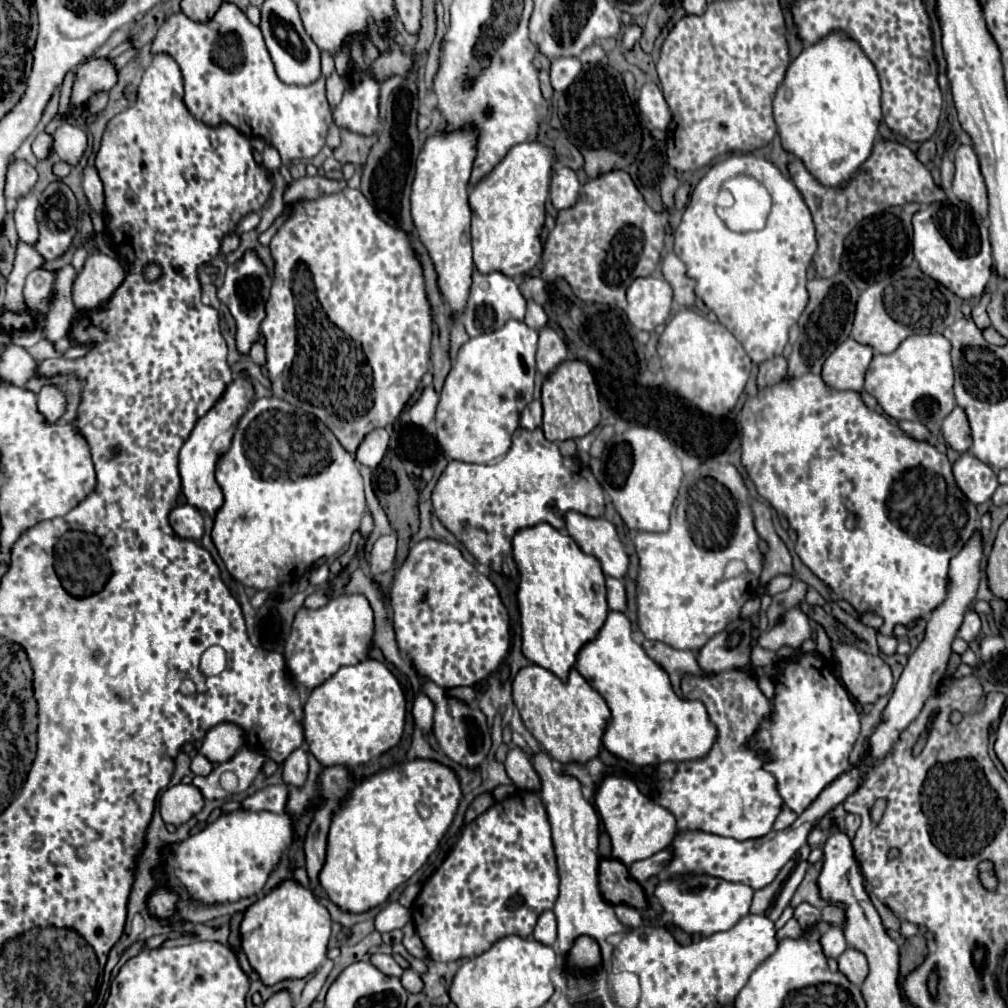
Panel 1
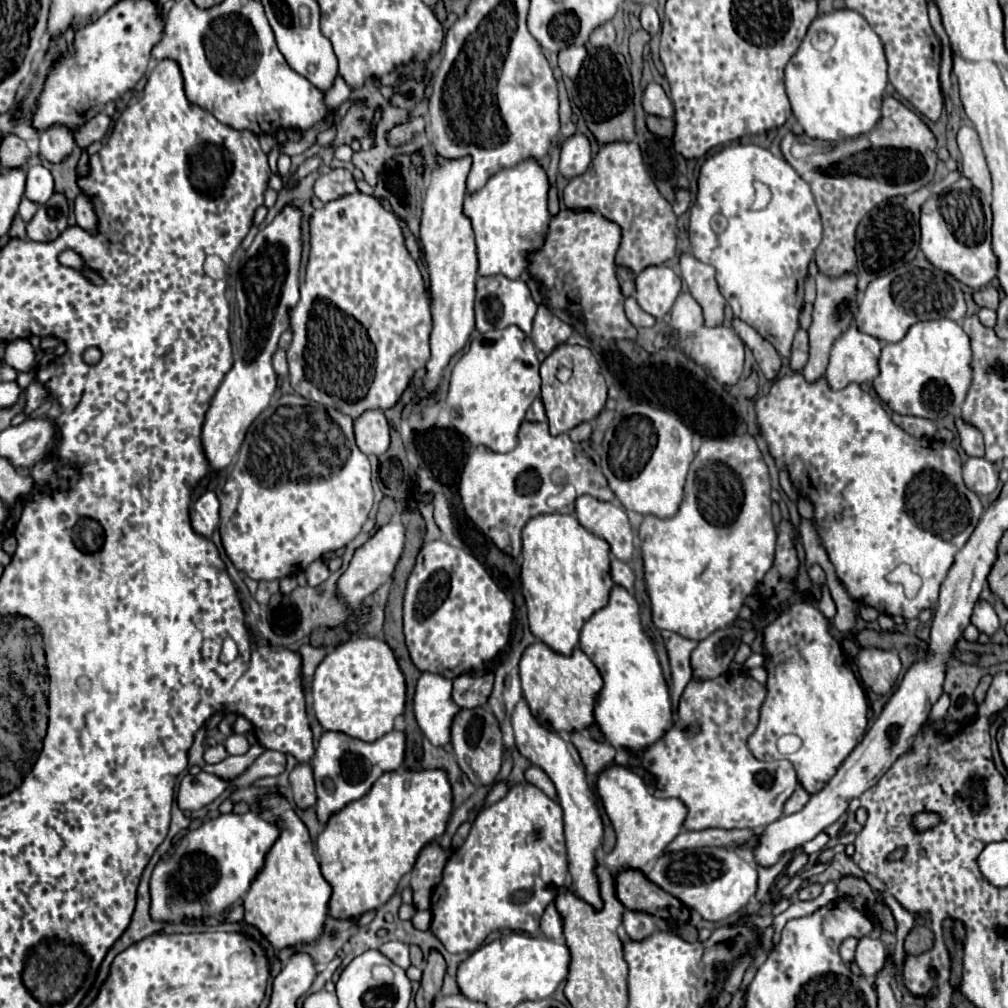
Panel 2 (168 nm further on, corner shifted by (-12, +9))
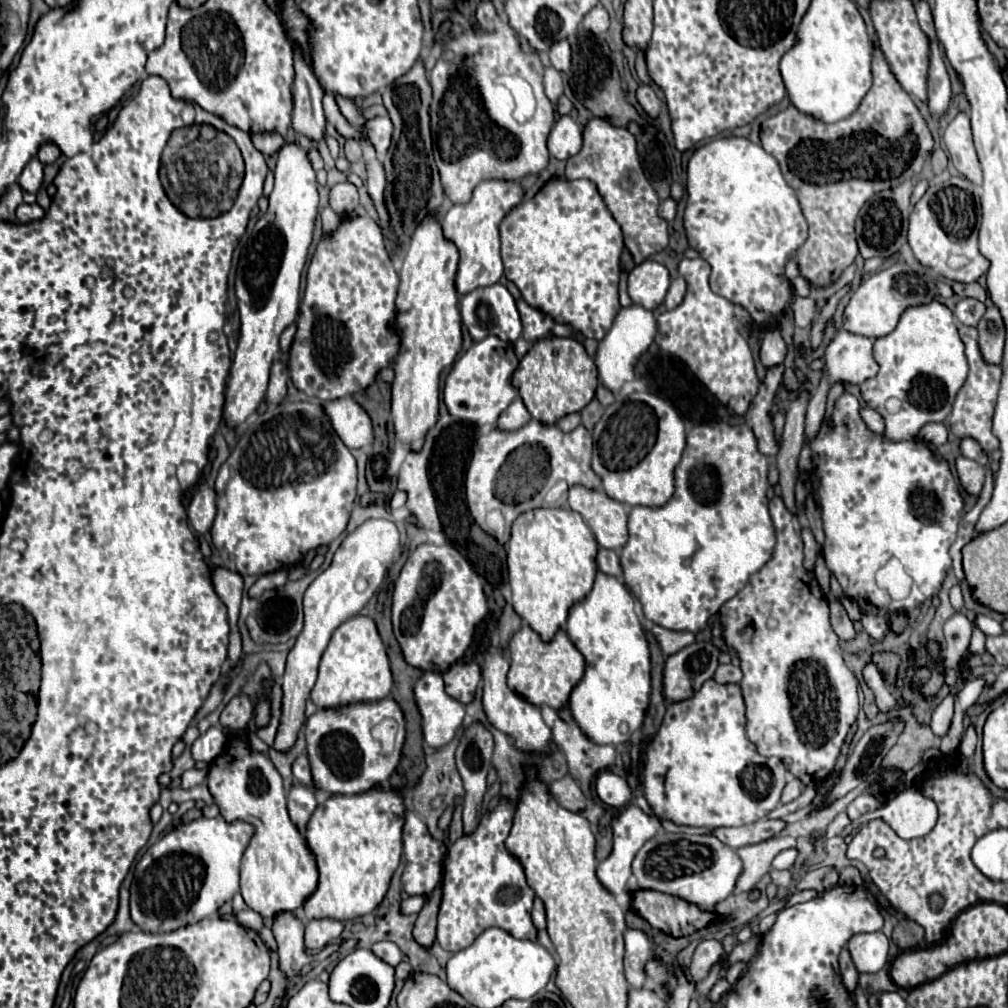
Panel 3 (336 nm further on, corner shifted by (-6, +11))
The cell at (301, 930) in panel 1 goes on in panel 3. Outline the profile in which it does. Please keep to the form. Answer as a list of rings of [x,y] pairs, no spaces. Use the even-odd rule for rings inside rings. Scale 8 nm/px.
[[[232,733],[226,751],[208,767],[208,789],[226,823],[246,821],[254,825],[254,835],[240,867],[240,891],[248,907],[268,919],[278,911],[300,909],[316,889],[318,869],[304,837],[288,817],[282,777],[268,753],[252,749],[246,737]]]

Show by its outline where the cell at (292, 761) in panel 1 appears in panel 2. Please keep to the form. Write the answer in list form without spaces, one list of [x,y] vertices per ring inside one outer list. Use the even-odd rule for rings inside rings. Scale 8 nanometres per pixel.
[[[300,763],[290,773],[290,785],[292,785],[292,799],[296,807],[308,809],[316,805],[316,791],[314,791],[314,777],[312,767],[308,763]]]

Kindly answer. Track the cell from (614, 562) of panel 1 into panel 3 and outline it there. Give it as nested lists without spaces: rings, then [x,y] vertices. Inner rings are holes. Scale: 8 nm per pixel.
[[[572,485],[568,491],[568,505],[584,517],[600,547],[620,551],[622,545],[626,545],[628,515],[622,503],[610,499],[604,491]]]

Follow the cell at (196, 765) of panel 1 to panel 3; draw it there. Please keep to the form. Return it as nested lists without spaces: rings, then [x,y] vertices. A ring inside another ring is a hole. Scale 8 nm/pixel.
[[[210,727],[192,743],[192,759],[212,763],[214,757],[218,757],[220,751],[224,749],[224,743],[226,743],[224,731],[220,727]]]

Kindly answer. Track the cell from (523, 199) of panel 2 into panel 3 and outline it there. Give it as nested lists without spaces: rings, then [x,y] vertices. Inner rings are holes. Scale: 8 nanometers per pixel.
[[[482,181],[476,189],[472,199],[466,205],[452,205],[440,225],[442,235],[458,247],[460,263],[456,273],[456,291],[458,295],[466,295],[478,287],[488,287],[500,281],[504,275],[504,265],[500,259],[500,233],[498,225],[504,215],[522,201],[522,187],[514,181]]]

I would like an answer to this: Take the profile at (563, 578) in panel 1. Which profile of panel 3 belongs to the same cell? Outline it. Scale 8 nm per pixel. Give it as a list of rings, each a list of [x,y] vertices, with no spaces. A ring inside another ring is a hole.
[[[532,509],[512,523],[508,541],[508,581],[512,589],[514,611],[528,623],[542,641],[550,641],[566,623],[568,611],[590,589],[596,577],[598,543],[584,523],[582,515],[572,509]]]

